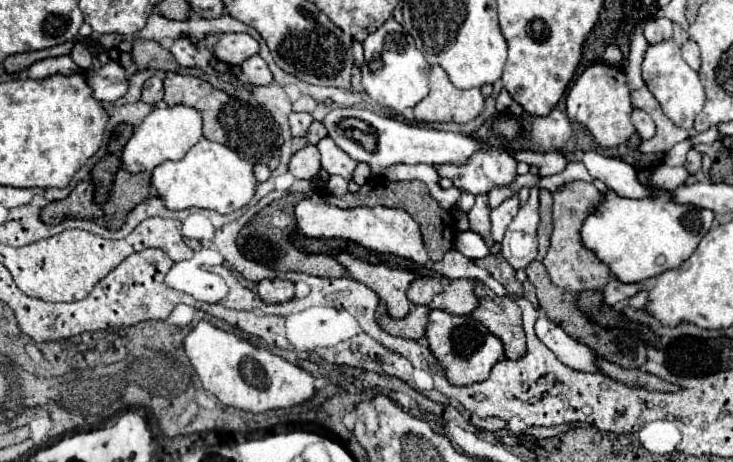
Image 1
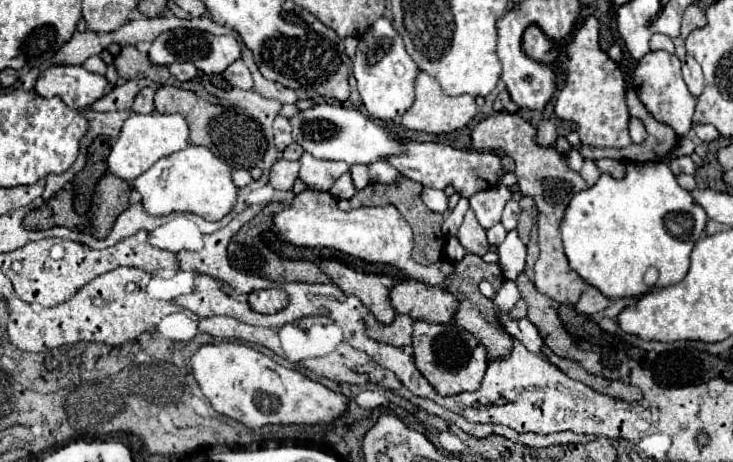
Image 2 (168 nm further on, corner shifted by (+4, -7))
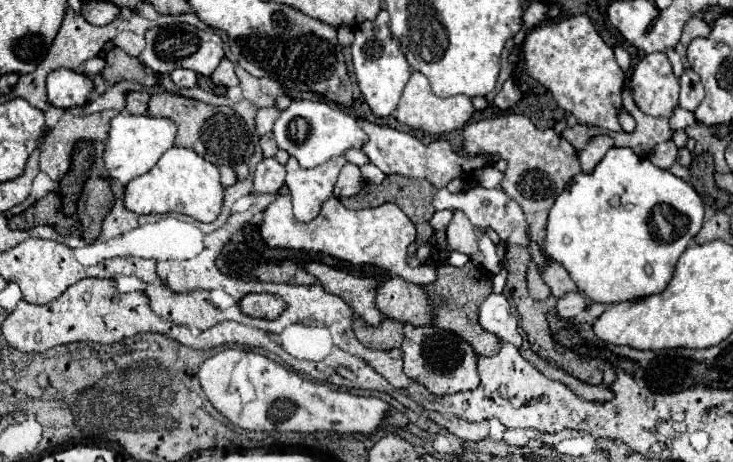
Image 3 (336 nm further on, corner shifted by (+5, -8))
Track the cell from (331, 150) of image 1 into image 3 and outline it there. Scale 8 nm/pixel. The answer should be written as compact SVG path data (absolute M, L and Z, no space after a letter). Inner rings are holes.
M336 156L316 168L300 168L294 158L286 162L286 186L292 196L294 216L298 222L310 222L320 214L326 198L332 196L336 178L346 164L344 156Z

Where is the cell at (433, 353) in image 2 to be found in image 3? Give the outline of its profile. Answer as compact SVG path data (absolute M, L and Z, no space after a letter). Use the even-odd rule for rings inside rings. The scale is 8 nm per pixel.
M406 324L402 352L404 352L404 374L436 396L474 390L480 384L476 372L476 354L472 346L448 330L442 328L438 330L438 326L416 328L412 324Z

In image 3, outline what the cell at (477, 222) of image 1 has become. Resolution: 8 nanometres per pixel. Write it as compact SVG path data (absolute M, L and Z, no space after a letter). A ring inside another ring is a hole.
M456 210L450 224L446 226L446 240L448 240L448 248L468 254L468 256L476 256L478 254L478 242L480 242L482 230L472 226L470 220Z

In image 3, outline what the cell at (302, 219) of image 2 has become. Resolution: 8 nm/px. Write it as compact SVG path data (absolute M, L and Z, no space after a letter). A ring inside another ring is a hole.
M276 194L276 200L264 210L260 236L270 248L292 248L292 250L312 250L330 254L338 260L350 264L372 264L384 268L386 272L400 276L412 284L424 286L436 280L436 266L424 264L418 268L410 268L406 264L406 248L416 239L416 228L412 220L396 206L382 204L366 210L348 210L340 204L338 198L328 198L324 206L330 206L330 216L324 212L316 220L302 224L294 220L292 200L290 196Z

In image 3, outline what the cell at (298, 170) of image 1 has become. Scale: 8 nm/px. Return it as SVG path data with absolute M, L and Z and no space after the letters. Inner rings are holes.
M264 158L254 170L254 192L258 194L278 194L284 186L286 170L276 158Z

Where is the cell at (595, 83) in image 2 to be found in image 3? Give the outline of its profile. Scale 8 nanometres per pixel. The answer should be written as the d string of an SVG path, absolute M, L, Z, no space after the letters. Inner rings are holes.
M572 16L566 20L558 20L558 22L548 22L542 26L536 26L528 32L524 44L522 44L522 52L524 52L524 66L528 70L528 74L538 80L542 86L546 86L554 100L558 102L558 106L566 112L572 112L580 124L596 124L608 130L620 130L622 126L618 124L618 108L622 106L622 84L624 84L624 72L618 66L616 58L614 58L614 50L610 46L606 46L606 42L600 38L600 34L594 30L592 22L586 16Z

